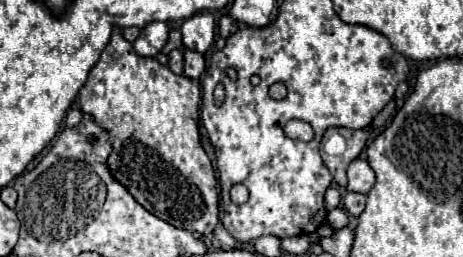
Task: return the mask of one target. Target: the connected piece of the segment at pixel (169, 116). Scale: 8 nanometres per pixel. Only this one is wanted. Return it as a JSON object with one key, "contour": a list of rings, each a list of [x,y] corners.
{"contour":[[[116,26],[100,56],[100,62],[96,62],[96,66],[90,70],[88,82],[80,90],[76,104],[82,114],[90,114],[92,120],[108,132],[108,140],[112,144],[112,152],[106,160],[108,170],[122,186],[126,186],[140,206],[176,228],[210,234],[220,222],[219,187],[215,170],[200,142],[200,92],[198,80],[172,74],[172,70],[162,66],[156,58],[138,56]]]}

